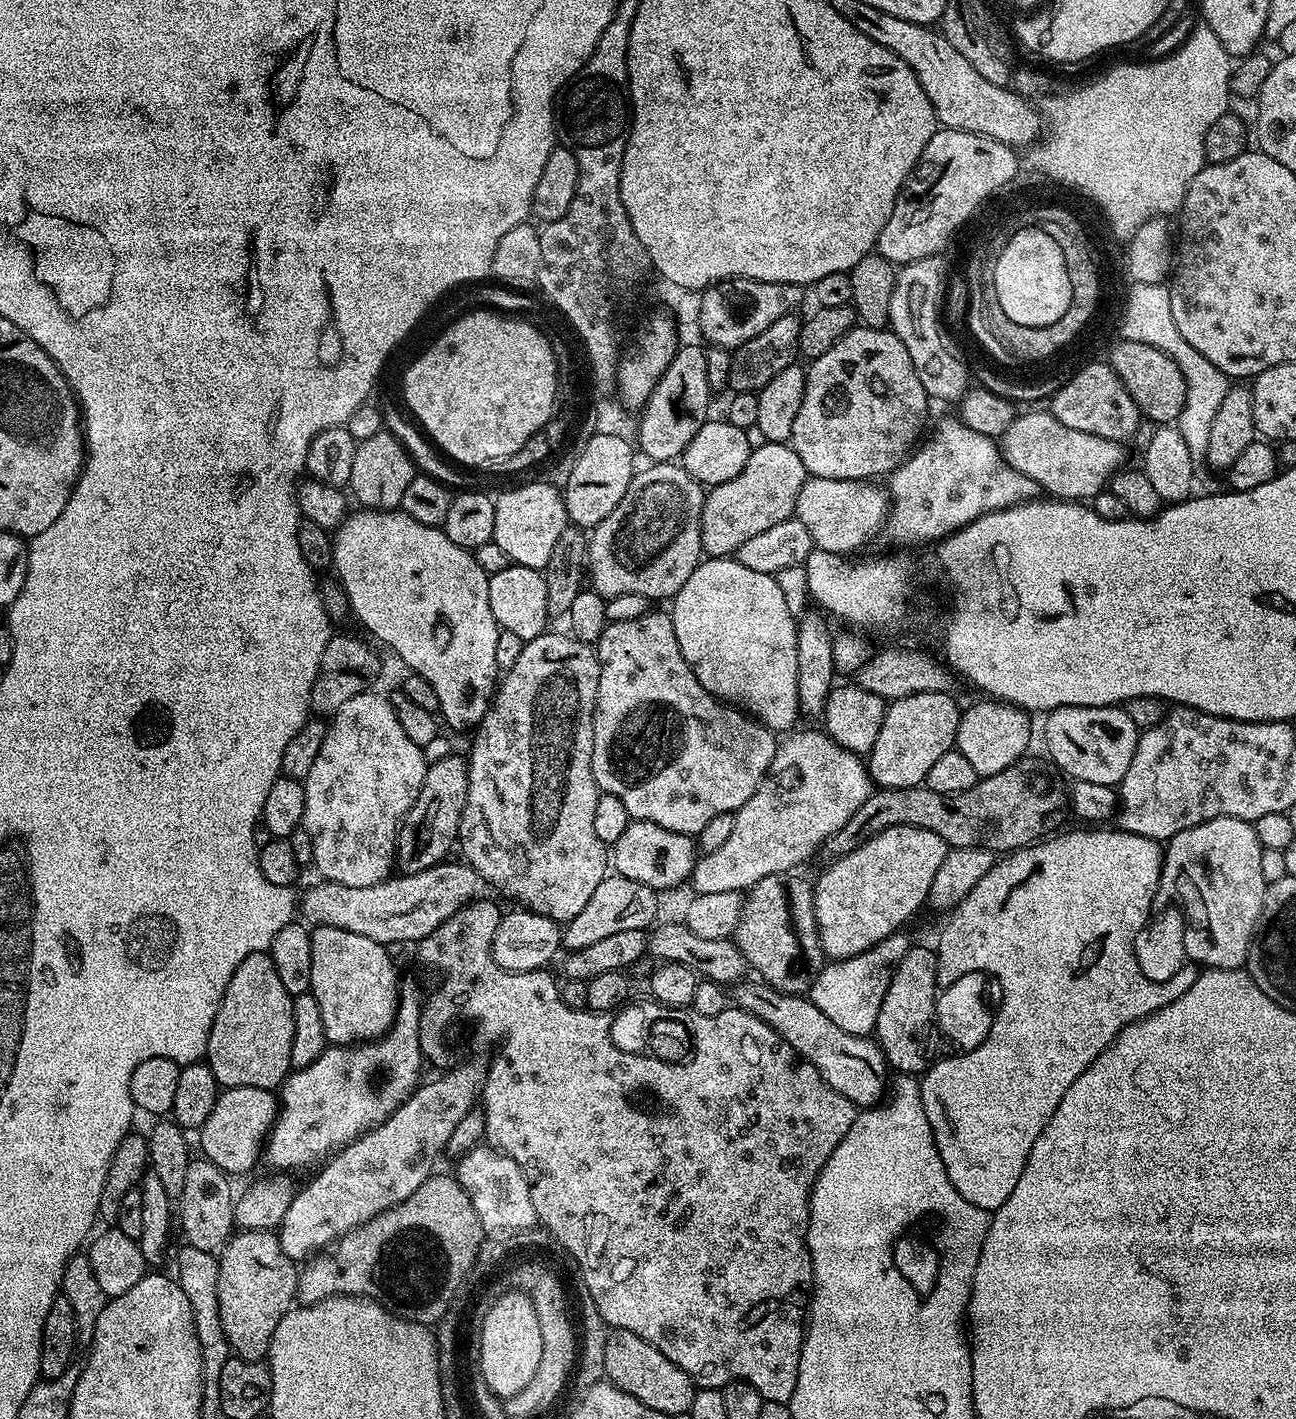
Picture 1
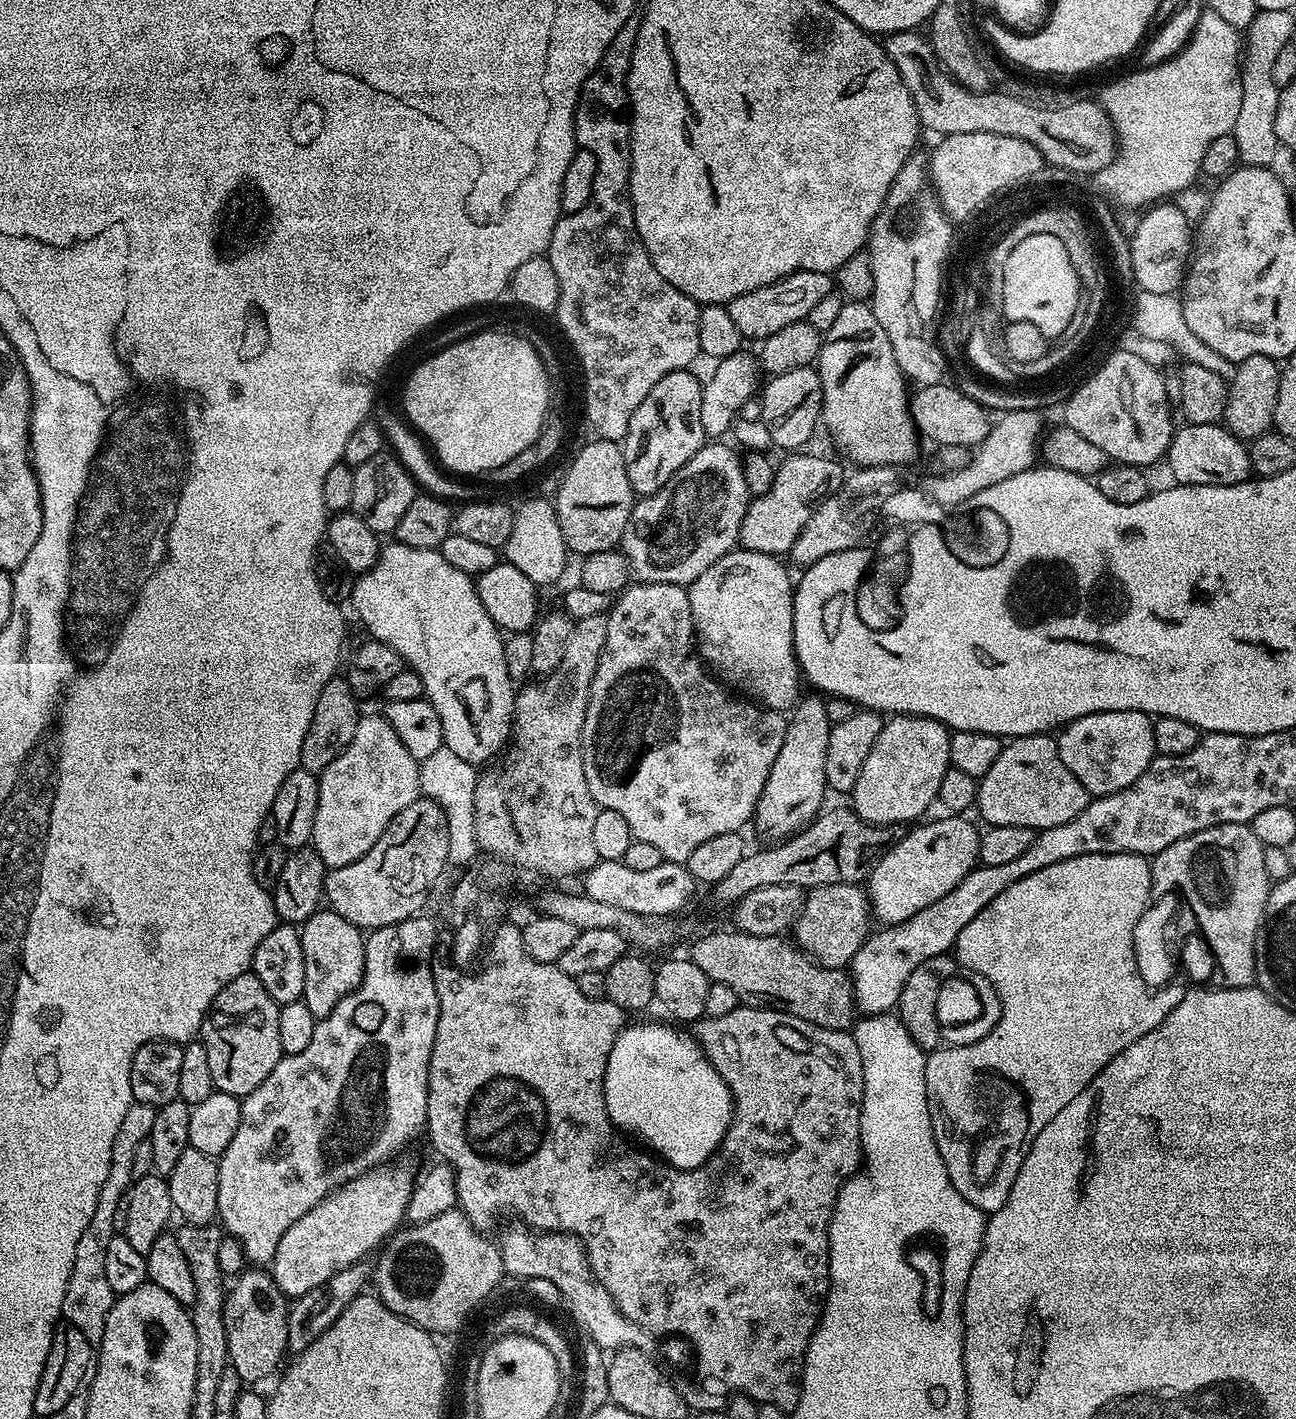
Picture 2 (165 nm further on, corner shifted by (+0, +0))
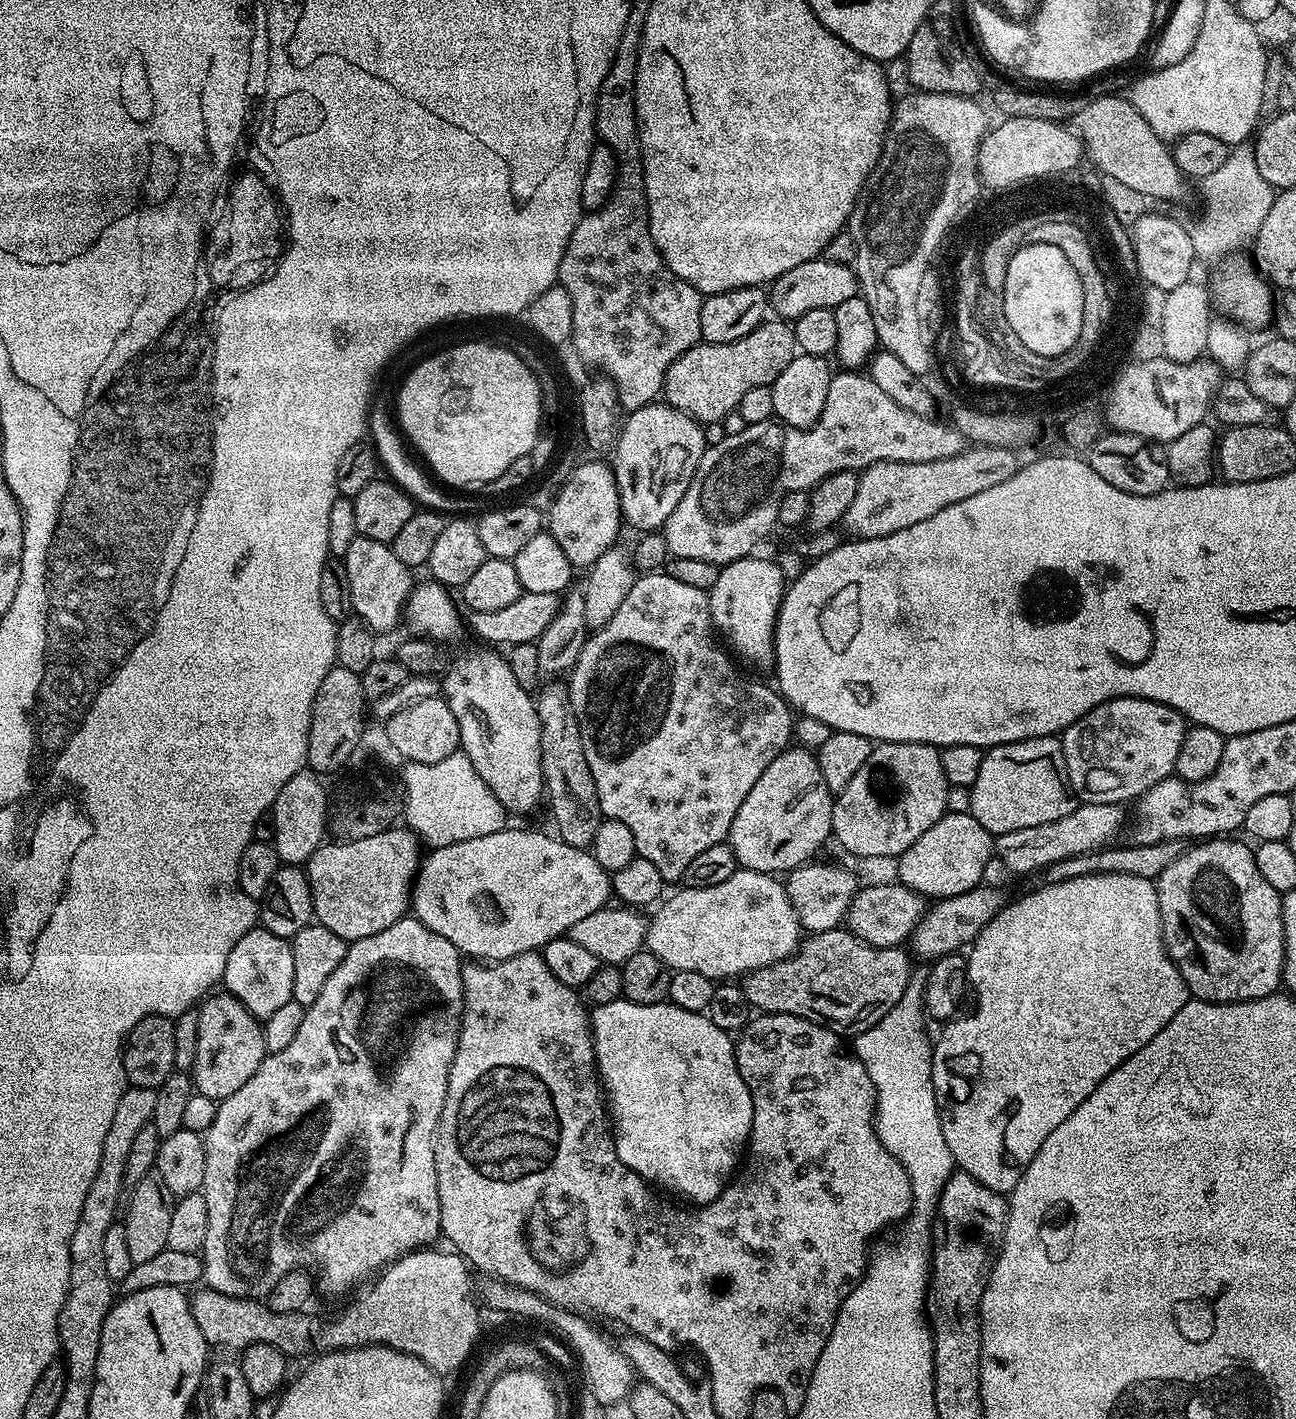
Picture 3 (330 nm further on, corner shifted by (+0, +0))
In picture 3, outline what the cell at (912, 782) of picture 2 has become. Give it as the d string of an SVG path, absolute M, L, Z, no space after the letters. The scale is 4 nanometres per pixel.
M880 742L866 758L862 770L850 778L850 786L835 797L832 806L832 836L852 856L869 856L876 860L879 856L899 858L934 822L938 822L948 812L946 794L949 790L946 774L942 774L943 755L935 744L918 742Z

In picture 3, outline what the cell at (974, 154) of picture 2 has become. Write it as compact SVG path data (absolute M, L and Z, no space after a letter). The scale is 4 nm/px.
M1014 118L1001 119L1001 124L993 127L980 143L978 150L978 171L984 171L984 178L1001 190L1012 190L1015 186L1027 185L1029 180L1043 181L1050 176L1059 176L1072 169L1079 169L1085 159L1084 142L1071 127L1054 120L1042 118Z

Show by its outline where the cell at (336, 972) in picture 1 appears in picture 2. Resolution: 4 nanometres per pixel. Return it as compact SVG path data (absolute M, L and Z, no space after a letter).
M317 910L310 919L304 921L299 933L302 942L302 958L306 962L306 982L302 999L306 1006L310 1006L310 1014L314 1014L317 1021L324 1020L338 1006L342 998L346 998L364 983L366 936L356 925L346 922L342 914L331 910Z

